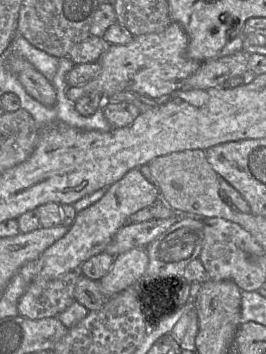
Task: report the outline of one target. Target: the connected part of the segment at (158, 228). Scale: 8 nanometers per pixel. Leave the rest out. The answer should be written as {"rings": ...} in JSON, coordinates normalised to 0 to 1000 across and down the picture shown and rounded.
{"rings":[[[677,605],[617,619],[579,616],[526,630],[477,627],[440,653],[391,712],[436,726],[500,701],[549,701],[560,686],[620,655],[688,607],[707,605]]]}

